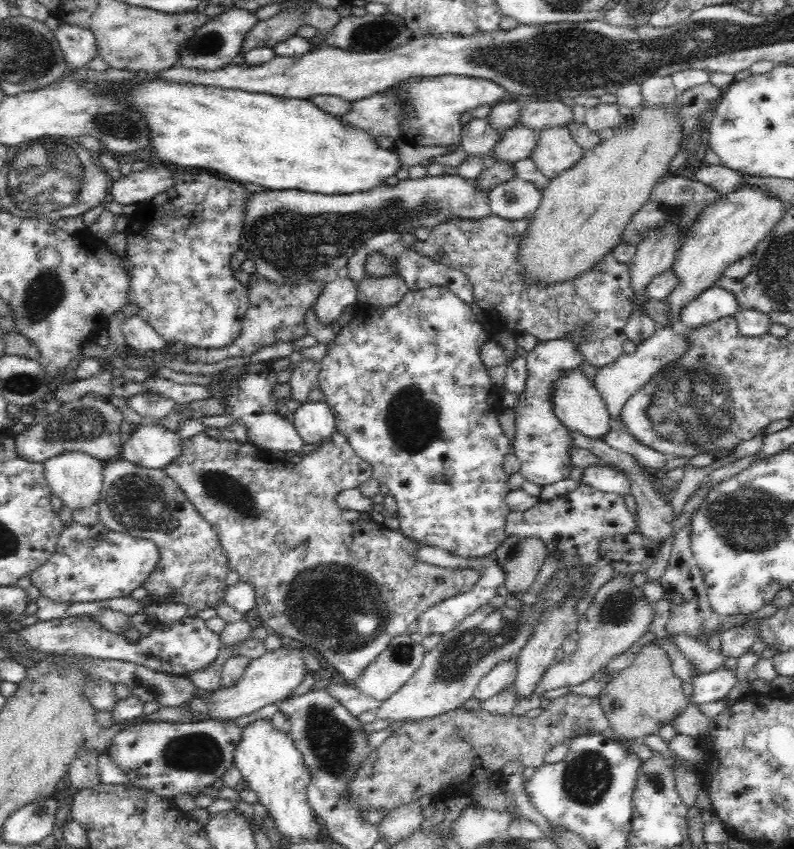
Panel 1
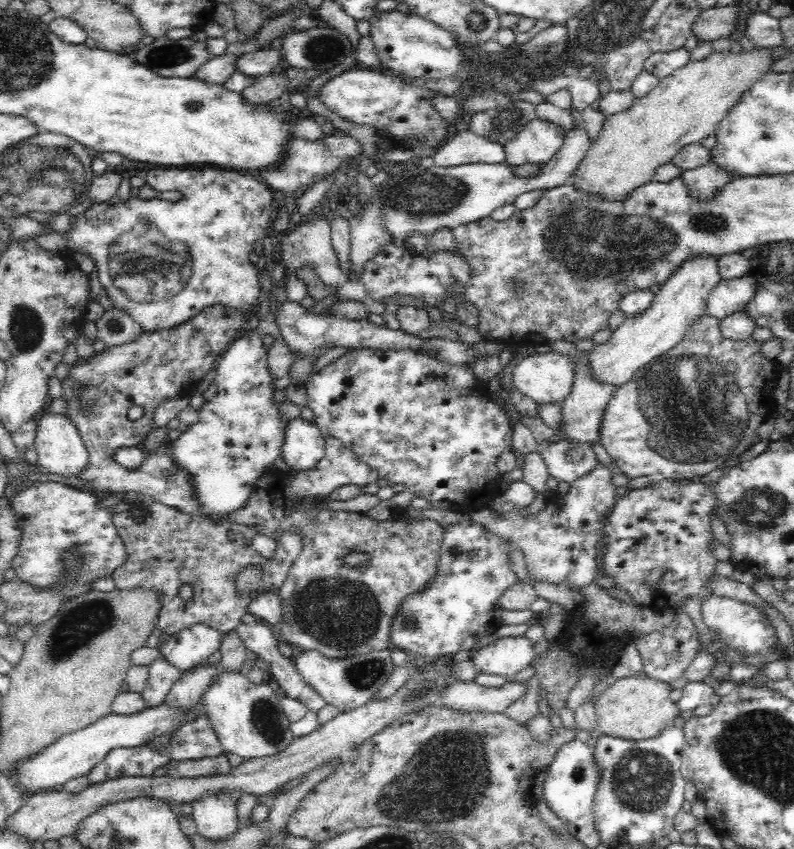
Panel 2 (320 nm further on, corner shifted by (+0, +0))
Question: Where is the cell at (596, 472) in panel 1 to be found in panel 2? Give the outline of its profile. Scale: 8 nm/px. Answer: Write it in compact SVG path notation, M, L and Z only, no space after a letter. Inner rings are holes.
M568 439L549 444L539 451L550 477L558 482L574 482L599 464L589 443Z

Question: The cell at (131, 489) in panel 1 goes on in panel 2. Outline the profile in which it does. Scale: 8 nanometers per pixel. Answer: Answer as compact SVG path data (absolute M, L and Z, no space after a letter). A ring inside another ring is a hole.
M135 491L126 493L126 498L128 502L115 504L112 518L117 534L123 540L127 561L111 578L115 588L120 590L146 589L158 595L161 610L157 627L168 636L200 623L221 633L235 629L254 600L254 596L238 594L234 587L237 574L247 566L262 566L262 591L278 593L304 544L304 535L293 529L283 531L273 539L277 546L268 559L245 542L242 534L232 532L229 524L184 513ZM186 583L192 584L196 592L191 600L183 602L178 596L178 588Z

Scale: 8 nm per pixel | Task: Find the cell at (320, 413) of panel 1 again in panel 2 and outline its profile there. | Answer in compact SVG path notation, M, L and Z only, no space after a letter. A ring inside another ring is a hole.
M300 417L286 422L284 442L278 456L288 466L288 472L309 471L325 455L325 437L316 424Z

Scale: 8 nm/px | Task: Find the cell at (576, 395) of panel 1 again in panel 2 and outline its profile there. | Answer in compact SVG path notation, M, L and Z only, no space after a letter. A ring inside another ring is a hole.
M556 351L527 355L512 370L512 382L521 393L540 402L560 402L570 394L575 377L573 362Z

